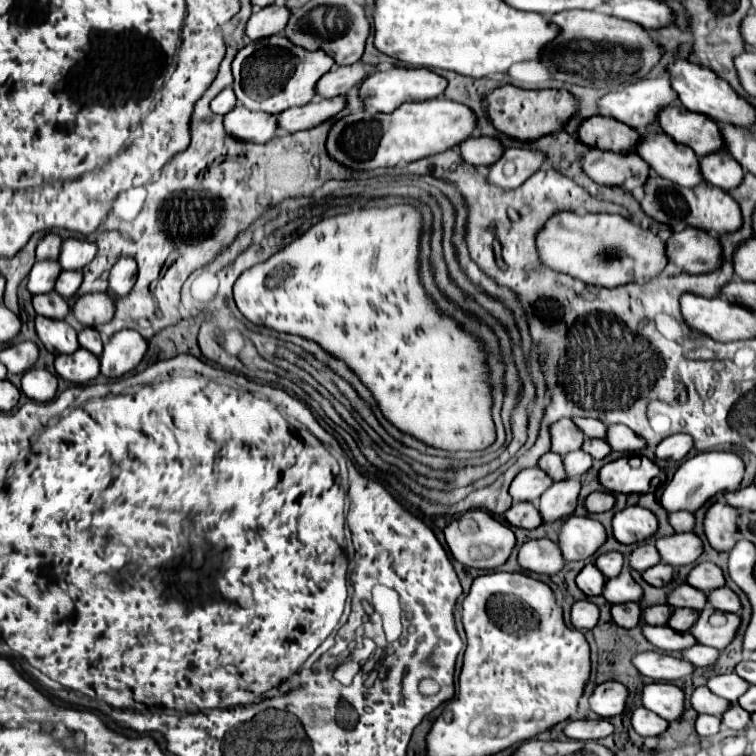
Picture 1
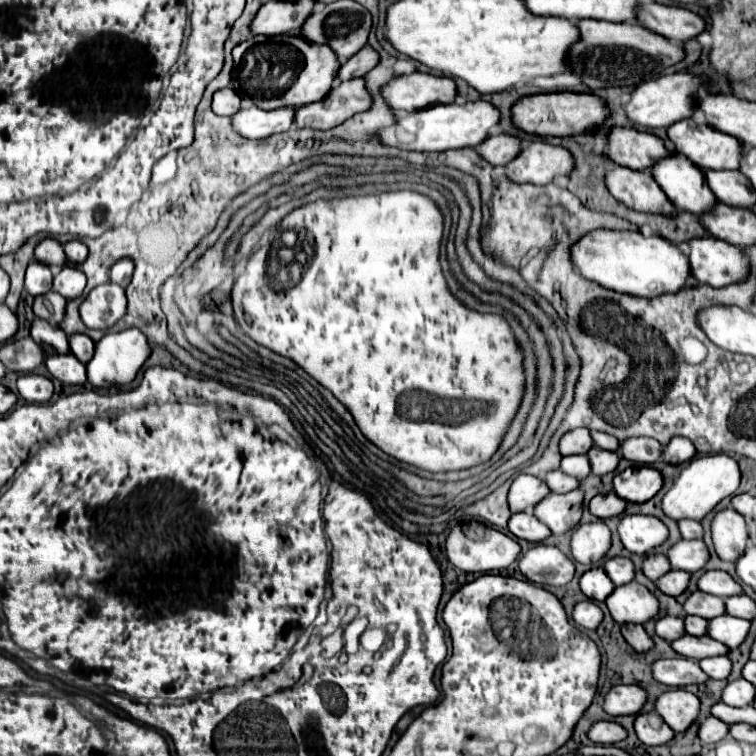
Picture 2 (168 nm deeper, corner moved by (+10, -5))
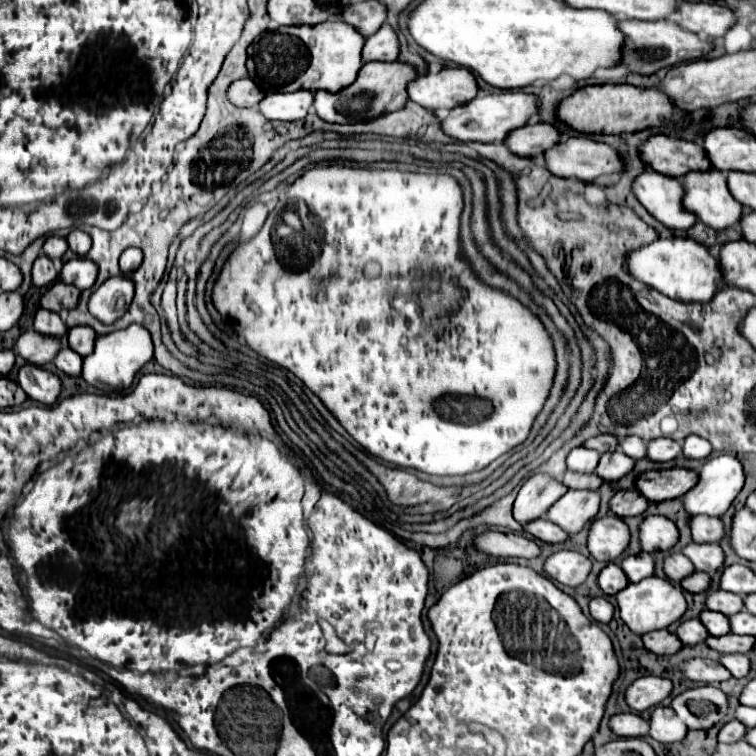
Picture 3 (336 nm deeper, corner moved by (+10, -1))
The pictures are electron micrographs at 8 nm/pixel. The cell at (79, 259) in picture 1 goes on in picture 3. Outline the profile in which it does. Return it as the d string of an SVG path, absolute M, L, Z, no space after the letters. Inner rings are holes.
M81 229L71 231L69 237L67 237L67 243L69 243L69 249L79 257L85 257L87 251L91 249L91 237Z

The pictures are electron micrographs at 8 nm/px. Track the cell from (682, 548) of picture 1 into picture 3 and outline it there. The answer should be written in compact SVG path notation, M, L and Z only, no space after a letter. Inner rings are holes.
M689 543L683 549L683 555L693 563L695 571L713 573L723 565L723 551L717 543Z

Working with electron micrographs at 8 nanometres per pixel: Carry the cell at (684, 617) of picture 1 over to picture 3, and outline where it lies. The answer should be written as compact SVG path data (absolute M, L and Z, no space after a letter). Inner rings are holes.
M705 609L705 611L701 611L699 619L701 619L701 623L705 625L705 629L707 629L711 635L715 635L715 637L729 633L729 621L727 621L727 617L721 615L721 613L713 613L713 611L707 611L707 609Z

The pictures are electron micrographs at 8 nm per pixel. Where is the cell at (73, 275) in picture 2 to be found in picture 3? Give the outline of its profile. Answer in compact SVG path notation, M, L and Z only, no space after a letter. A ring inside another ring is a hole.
M81 257L67 261L61 269L61 275L59 275L59 279L63 283L69 283L73 287L81 287L81 291L93 287L95 277L97 277L95 263L89 259L81 259Z

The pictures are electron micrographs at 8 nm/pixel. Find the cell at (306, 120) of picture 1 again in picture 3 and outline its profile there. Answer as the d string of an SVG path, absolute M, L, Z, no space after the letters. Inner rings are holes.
M371 61L371 63L365 63L359 69L359 75L357 75L355 83L341 89L339 93L317 91L313 107L315 107L315 113L327 123L369 121L369 119L375 119L375 117L379 117L383 113L401 109L401 105L405 105L405 101L407 101L405 87L413 77L417 77L417 73L415 73L415 69L411 65L405 65L405 63L399 63L399 61L393 61L393 63Z

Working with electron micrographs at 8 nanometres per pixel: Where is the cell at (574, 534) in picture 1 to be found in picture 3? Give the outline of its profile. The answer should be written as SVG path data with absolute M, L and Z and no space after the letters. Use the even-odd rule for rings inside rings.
M615 517L593 519L587 535L587 551L597 561L615 561L623 549L629 545L629 529L627 525Z

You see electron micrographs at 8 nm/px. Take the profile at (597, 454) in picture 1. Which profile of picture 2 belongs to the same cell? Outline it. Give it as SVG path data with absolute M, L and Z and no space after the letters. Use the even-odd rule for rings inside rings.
M593 447L593 451L587 453L589 461L591 461L591 467L593 467L593 473L595 475L607 475L607 473L613 473L621 461L621 457L613 451L605 451L601 447Z

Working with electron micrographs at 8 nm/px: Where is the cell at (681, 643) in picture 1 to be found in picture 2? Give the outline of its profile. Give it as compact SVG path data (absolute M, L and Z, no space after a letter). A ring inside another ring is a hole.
M683 635L677 641L671 641L671 647L689 659L701 661L705 657L715 657L715 655L727 655L729 647L725 647L723 643L717 643L711 637L693 637L693 635Z

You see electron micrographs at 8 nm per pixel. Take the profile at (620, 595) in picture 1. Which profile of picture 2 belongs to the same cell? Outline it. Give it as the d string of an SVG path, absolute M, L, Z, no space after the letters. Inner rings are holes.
M633 581L615 591L605 599L609 613L617 623L647 623L659 613L659 599L641 583Z

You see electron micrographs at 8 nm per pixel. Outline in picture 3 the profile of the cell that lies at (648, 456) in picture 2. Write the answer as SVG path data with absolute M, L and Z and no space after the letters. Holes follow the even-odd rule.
M657 437L647 443L647 457L657 463L665 463L675 459L681 453L681 443L667 439L667 437Z

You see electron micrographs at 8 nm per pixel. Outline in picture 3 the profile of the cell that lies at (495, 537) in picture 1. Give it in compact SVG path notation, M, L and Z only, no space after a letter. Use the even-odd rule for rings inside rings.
M485 531L475 537L473 549L493 557L525 557L533 559L539 555L539 547L535 541L515 535L515 533L501 533L501 531Z

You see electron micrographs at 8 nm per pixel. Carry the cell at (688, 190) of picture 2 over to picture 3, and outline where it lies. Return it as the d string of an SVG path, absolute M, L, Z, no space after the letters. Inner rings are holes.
M691 171L683 177L683 205L713 229L733 227L741 217L741 203L727 189L725 171Z

